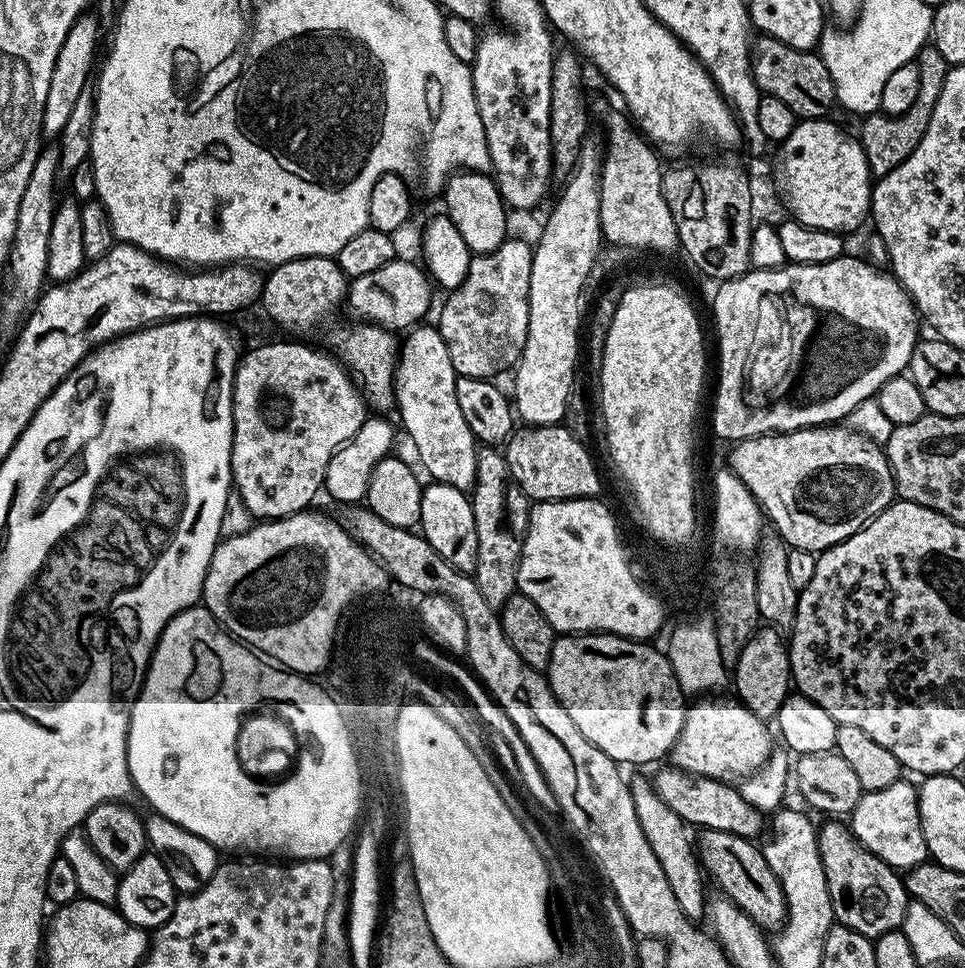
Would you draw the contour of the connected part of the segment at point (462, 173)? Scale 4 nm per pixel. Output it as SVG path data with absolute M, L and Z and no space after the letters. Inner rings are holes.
M467 170L453 171L444 186L442 199L448 203L447 216L454 222L454 226L458 226L462 239L466 241L466 246L473 254L481 256L498 250L498 246L502 246L502 242L509 239L509 213L491 175Z

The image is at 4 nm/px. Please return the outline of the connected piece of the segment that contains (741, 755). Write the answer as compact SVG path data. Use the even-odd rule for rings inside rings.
M700 698L697 704L689 703L684 714L682 734L670 753L670 764L673 768L681 768L690 774L709 776L715 780L728 780L732 776L747 777L758 772L774 751L772 736L768 733L769 725L755 716L739 699L712 700L716 698Z

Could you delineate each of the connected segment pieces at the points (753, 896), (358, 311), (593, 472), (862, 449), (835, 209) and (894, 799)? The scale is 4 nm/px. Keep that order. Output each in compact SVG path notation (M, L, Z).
M703 829L699 833L698 859L703 871L721 888L723 895L732 900L762 930L776 930L788 919L788 907L780 880L770 870L763 851L756 848L747 836L722 830Z
M397 258L370 274L362 274L362 278L352 280L346 288L346 308L348 304L357 321L378 324L389 330L408 330L425 319L423 316L432 304L432 288L433 281L419 263L411 264Z
M551 424L549 428L524 426L521 429L521 432L520 429L513 431L502 451L514 482L518 482L529 501L583 500L601 495L600 472L585 441L560 424Z
M817 426L814 428L799 428L797 432L781 432L779 434L755 436L749 440L739 441L733 448L736 449L732 452L731 471L735 472L736 477L748 487L750 494L759 504L761 513L767 519L768 516L772 519L771 527L780 533L780 536L789 548L801 548L802 550L810 550L817 554L825 552L826 549L842 543L846 538L850 538L858 529L870 523L879 512L886 510L889 504L897 499L896 480L892 476L891 466L888 465L885 449L868 439L868 437L863 436L860 431L853 430L848 426Z
M832 118L803 120L797 123L786 139L779 141L776 165L772 168L772 180L782 203L788 207L787 215L799 224L818 230L849 234L860 228L870 216L874 177L868 170L866 154L855 135L847 136Z
M895 780L886 790L864 792L858 806L850 813L850 827L856 841L882 862L897 870L907 870L929 859L926 838L920 829L920 802L915 783Z

